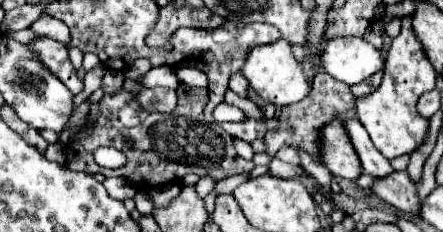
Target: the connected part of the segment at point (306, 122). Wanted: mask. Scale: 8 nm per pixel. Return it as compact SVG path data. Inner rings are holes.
M317 74L313 80L313 90L307 100L301 100L289 106L289 116L279 116L279 126L269 130L265 134L265 144L267 144L267 154L275 156L279 148L283 146L293 146L297 150L305 150L315 164L321 164L321 124L327 124L335 118L341 120L351 120L357 118L357 108L355 108L355 96L351 94L351 88L339 80L335 80L329 74Z

